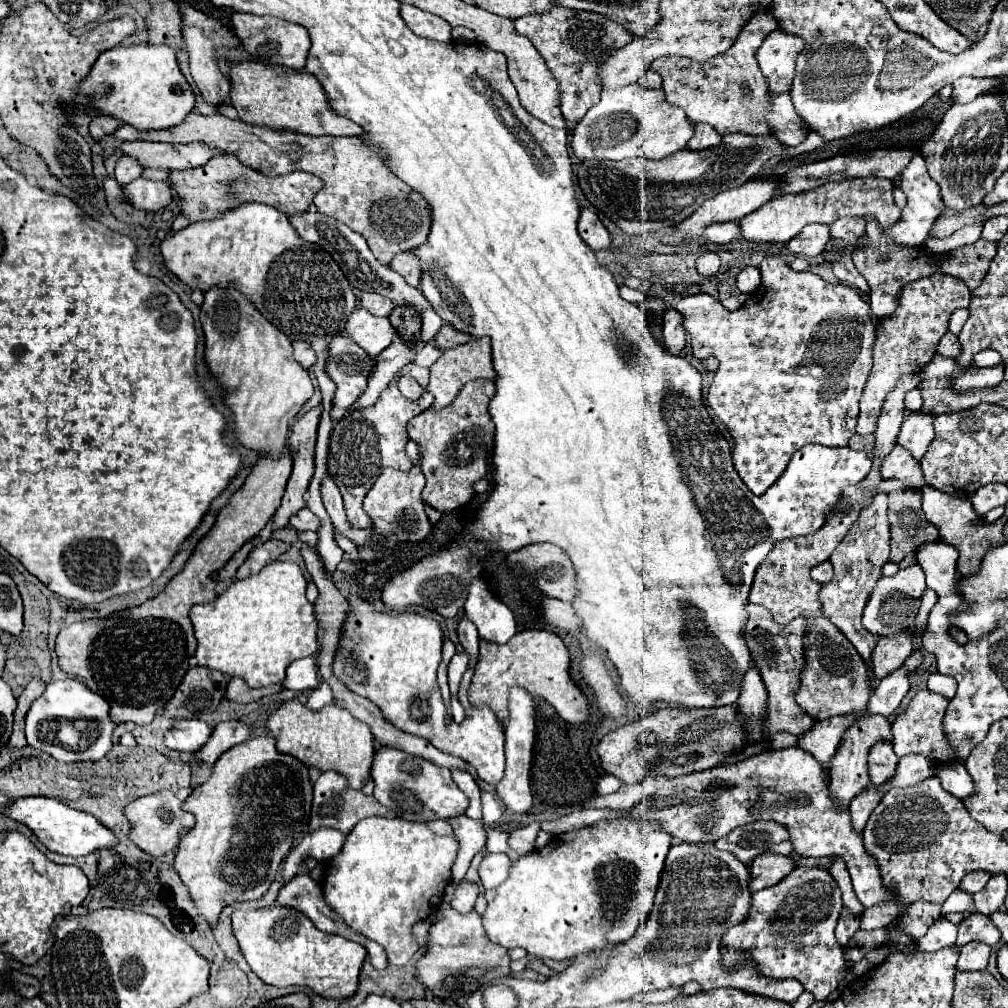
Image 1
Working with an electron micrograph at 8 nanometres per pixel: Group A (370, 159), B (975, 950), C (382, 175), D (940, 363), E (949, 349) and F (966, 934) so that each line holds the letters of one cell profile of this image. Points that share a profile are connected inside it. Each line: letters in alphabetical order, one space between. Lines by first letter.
A C
B
D
E
F

